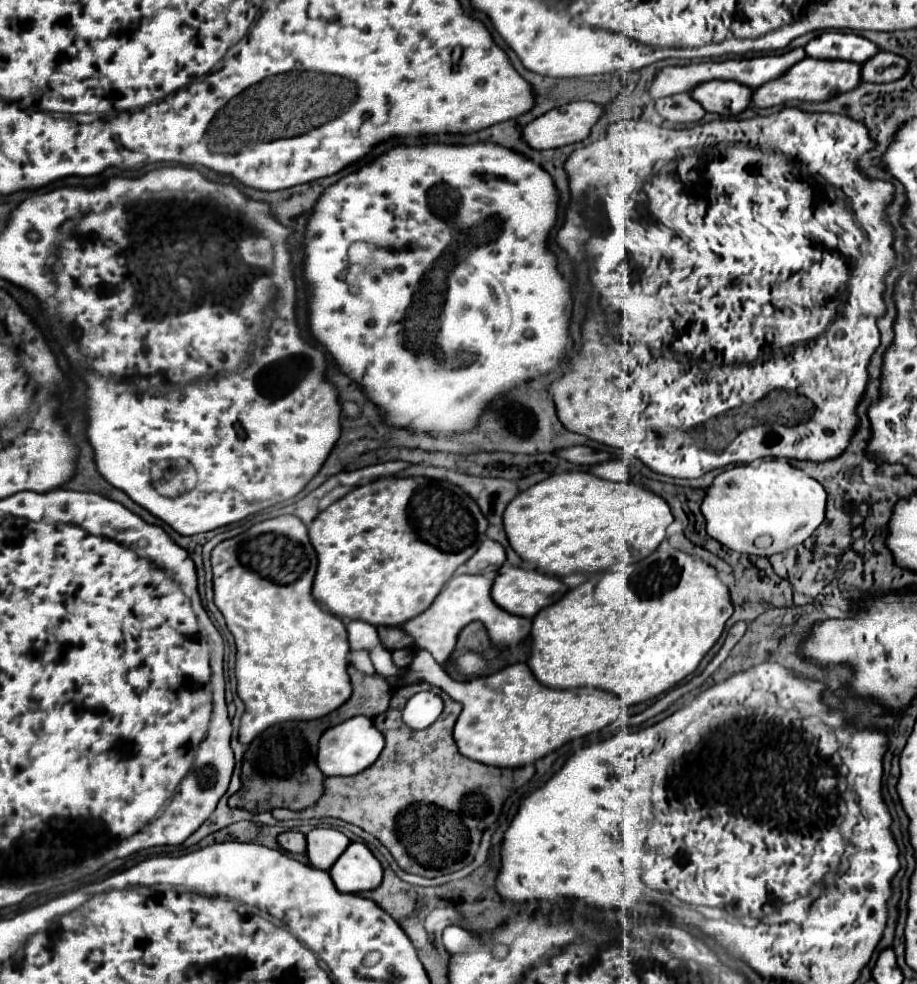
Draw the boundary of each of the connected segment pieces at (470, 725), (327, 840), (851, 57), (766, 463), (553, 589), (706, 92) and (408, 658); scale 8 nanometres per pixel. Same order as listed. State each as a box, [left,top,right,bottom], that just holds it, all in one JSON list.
[[394,651,622,769],[306,827,350,871],[806,31,880,63],[700,459,826,557],[490,563,568,617],[690,81,752,115],[392,650,413,667]]

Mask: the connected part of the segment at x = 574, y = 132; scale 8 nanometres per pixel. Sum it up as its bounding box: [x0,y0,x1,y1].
[522,101,604,149]

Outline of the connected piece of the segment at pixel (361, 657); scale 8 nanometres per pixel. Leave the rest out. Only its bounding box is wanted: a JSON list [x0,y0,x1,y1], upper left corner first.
[350,650,377,676]

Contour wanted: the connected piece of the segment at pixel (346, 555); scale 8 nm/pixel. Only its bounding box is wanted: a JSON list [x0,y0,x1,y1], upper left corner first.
[308,477,486,627]

